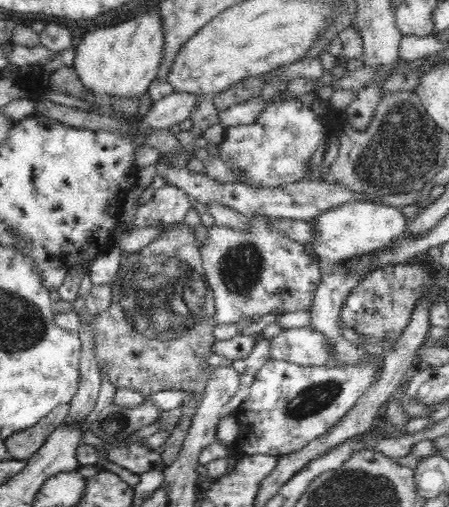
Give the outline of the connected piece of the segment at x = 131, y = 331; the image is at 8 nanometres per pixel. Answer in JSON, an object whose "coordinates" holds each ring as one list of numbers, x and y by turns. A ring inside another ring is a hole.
{"coordinates":[[183,222,177,224,173,230,169,230,166,234,159,236,155,242,145,246,142,254,146,256,153,256,153,254,165,254,165,256,175,256,181,262,185,262,190,268,190,276,183,286,183,301,186,304,190,314,191,320,183,316,152,316,151,319,139,316,132,318,126,317,121,308,121,286,120,281,115,280,112,286,113,300,111,306,91,319,91,329,93,329,93,337,95,337,95,355,100,365,100,370,105,369,109,380,117,389,131,388,141,392,145,396,151,396,155,392,161,390,184,390,187,394,203,393,205,386,207,386,207,378,212,374,212,367,207,363,213,354,213,344,217,340,213,337,213,329,216,324,214,314,216,312,216,304,214,300,213,290,208,284,205,284,203,275,204,268,202,267,201,251,199,248,199,241,195,237,195,230,187,223],[168,329,172,329,177,334,180,334,175,340,164,340,157,335]]}

